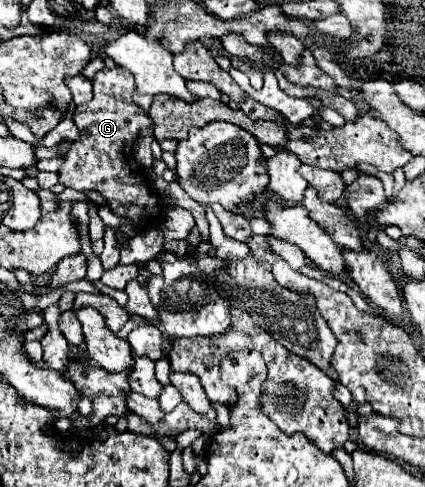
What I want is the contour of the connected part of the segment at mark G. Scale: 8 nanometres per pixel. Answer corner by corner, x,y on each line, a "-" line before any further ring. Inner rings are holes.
116,66
112,70
104,68
92,84
94,98
78,105
73,114
76,126
86,130
86,134
82,134
66,154
66,162
60,168
60,180
64,186
80,192
98,190
108,200
110,210
118,216
126,216
134,226
144,226
144,220
148,220
148,224
156,224
162,220
162,200
158,192
152,190
150,182
142,182
142,178
148,176
132,156
134,138
140,130
152,126
150,118
132,100
136,90
134,78
128,70

